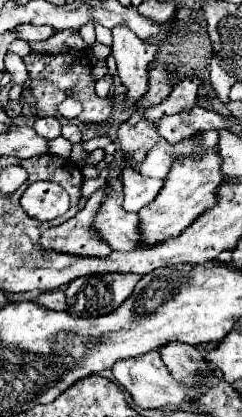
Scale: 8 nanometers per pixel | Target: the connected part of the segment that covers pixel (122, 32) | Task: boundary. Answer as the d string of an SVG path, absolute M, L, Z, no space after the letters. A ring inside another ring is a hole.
M117 25L113 33L113 57L117 61L117 73L127 87L127 99L135 101L147 93L147 65L157 53L159 45L147 45L127 25Z

